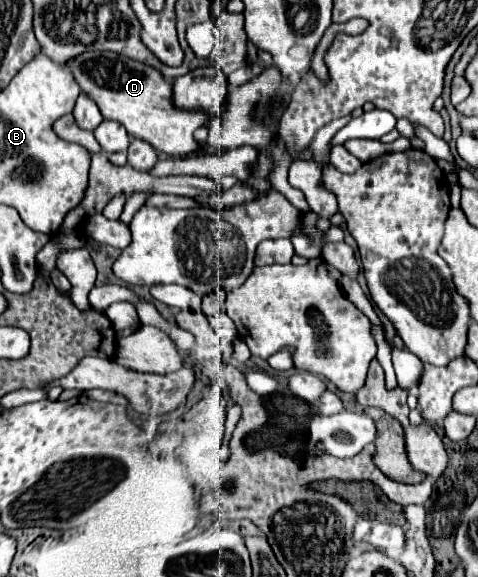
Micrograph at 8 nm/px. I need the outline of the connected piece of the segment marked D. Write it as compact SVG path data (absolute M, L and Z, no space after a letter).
M85 51L65 63L65 69L73 73L81 93L87 93L97 105L103 119L121 123L131 137L147 141L157 151L183 157L199 149L193 131L205 125L207 115L201 111L179 111L171 105L171 83L155 69L139 65L137 61L111 51Z

